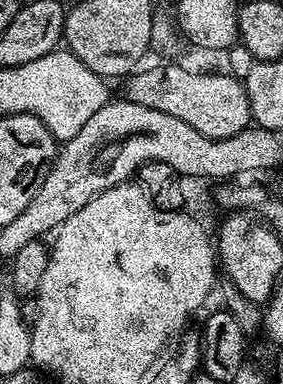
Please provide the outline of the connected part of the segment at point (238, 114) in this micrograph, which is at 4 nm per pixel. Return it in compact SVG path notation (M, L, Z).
M166 62L164 66L152 66L146 70L139 69L125 79L123 97L137 105L146 106L152 110L161 110L164 114L180 118L190 126L199 130L200 134L207 134L210 138L228 138L234 134L242 133L253 121L251 102L245 83L228 74L210 74L208 72L194 72L178 64Z

